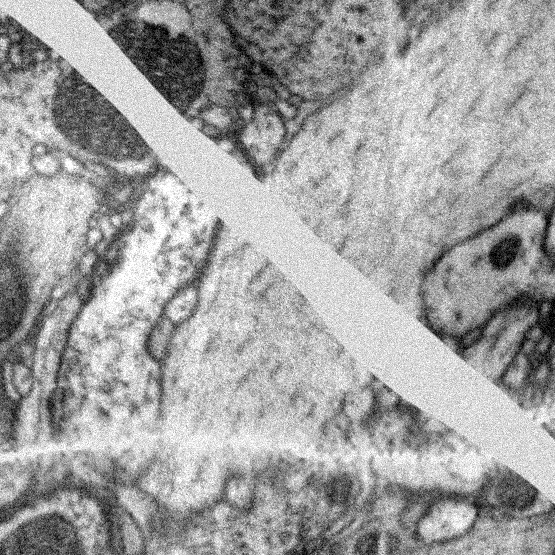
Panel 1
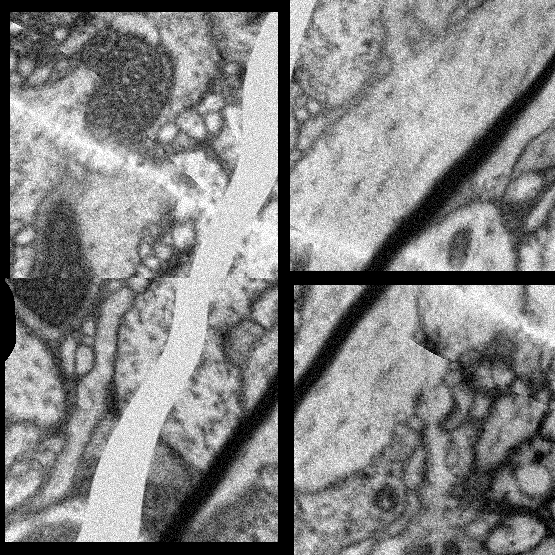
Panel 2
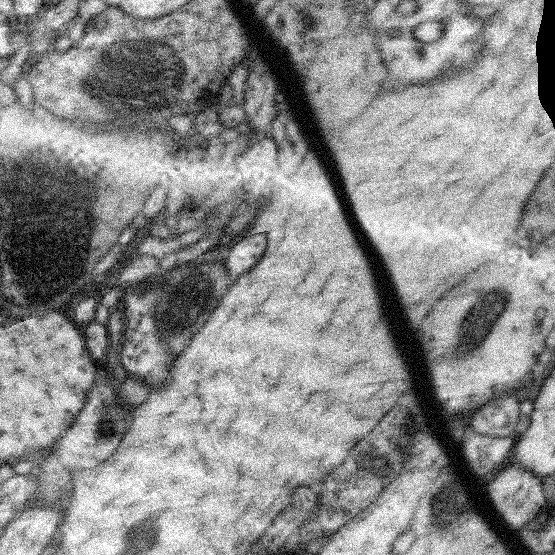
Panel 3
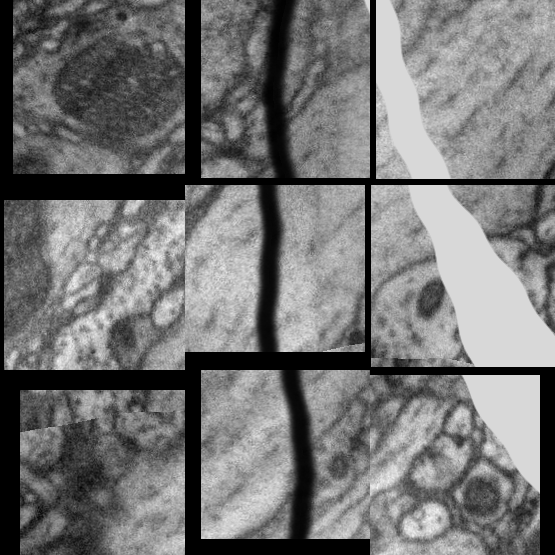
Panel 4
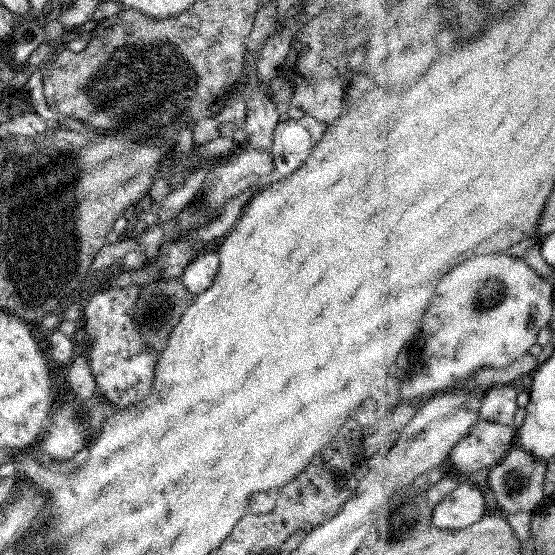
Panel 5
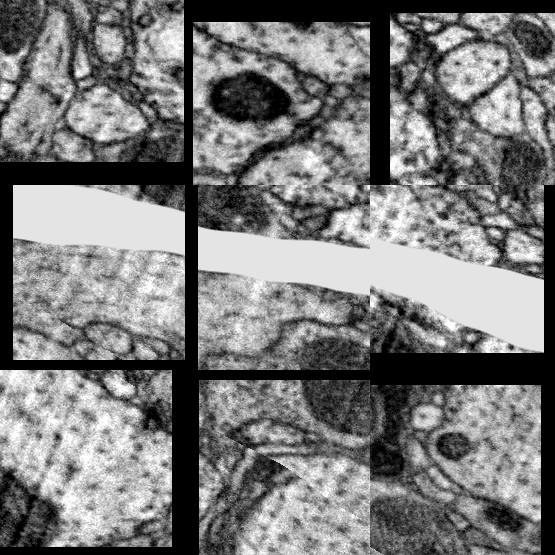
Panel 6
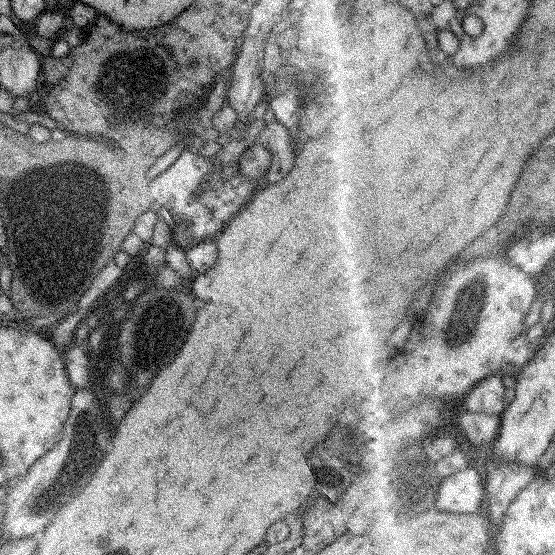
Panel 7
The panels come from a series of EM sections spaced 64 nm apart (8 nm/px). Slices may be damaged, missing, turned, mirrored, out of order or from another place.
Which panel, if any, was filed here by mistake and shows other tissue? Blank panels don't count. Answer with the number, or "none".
6

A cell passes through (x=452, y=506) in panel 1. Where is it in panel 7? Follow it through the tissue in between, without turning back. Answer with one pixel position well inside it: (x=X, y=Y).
(x=465, y=493)

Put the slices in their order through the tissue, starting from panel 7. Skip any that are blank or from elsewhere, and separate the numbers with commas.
7, 3, 5, 4, 2, 1

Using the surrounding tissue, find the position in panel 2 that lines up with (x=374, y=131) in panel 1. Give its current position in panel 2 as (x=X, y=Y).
(x=389, y=141)

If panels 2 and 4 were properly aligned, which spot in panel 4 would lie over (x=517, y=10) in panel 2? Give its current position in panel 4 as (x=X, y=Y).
(x=492, y=9)

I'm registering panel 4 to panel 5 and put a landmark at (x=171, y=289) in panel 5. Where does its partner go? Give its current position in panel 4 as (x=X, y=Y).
(x=138, y=317)

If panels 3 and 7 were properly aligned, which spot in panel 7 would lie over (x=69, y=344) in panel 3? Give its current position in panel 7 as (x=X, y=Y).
(x=46, y=369)

